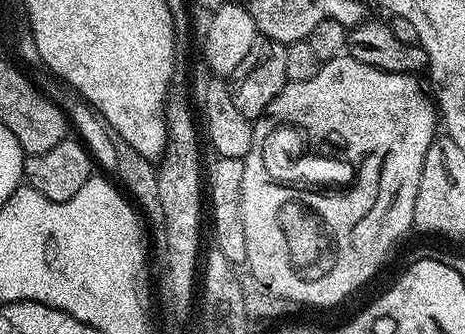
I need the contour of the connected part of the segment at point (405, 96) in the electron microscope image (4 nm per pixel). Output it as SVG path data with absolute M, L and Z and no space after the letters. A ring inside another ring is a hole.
M344 54L320 63L317 74L313 74L313 78L309 78L305 82L288 82L281 90L281 94L269 102L269 106L265 109L262 116L254 121L251 130L251 149L249 154L243 160L245 166L245 179L241 182L241 222L245 226L245 254L247 262L246 271L255 279L255 283L267 292L280 296L283 299L289 299L298 306L308 304L311 308L331 308L334 304L342 302L346 296L351 296L379 267L383 264L383 259L387 256L387 251L406 234L412 231L415 219L413 218L413 206L417 206L417 186L421 186L421 170L425 166L425 154L429 154L429 146L435 140L437 135L437 108L433 103L432 97L423 93L423 88L418 84L414 75L393 74L392 72L382 72L377 70L377 66L365 66L365 62L357 62L357 58L353 58L350 54ZM301 116L349 116L351 118L351 146L357 152L369 152L369 164L365 164L365 168L361 170L359 182L357 186L351 182L345 182L347 186L335 186L335 182L331 182L331 186L315 186L311 184L311 178L307 180L289 180L289 178L275 178L269 180L269 176L263 174L261 168L261 142L263 136L267 134L269 128L273 128L273 122L277 120L301 120Z

